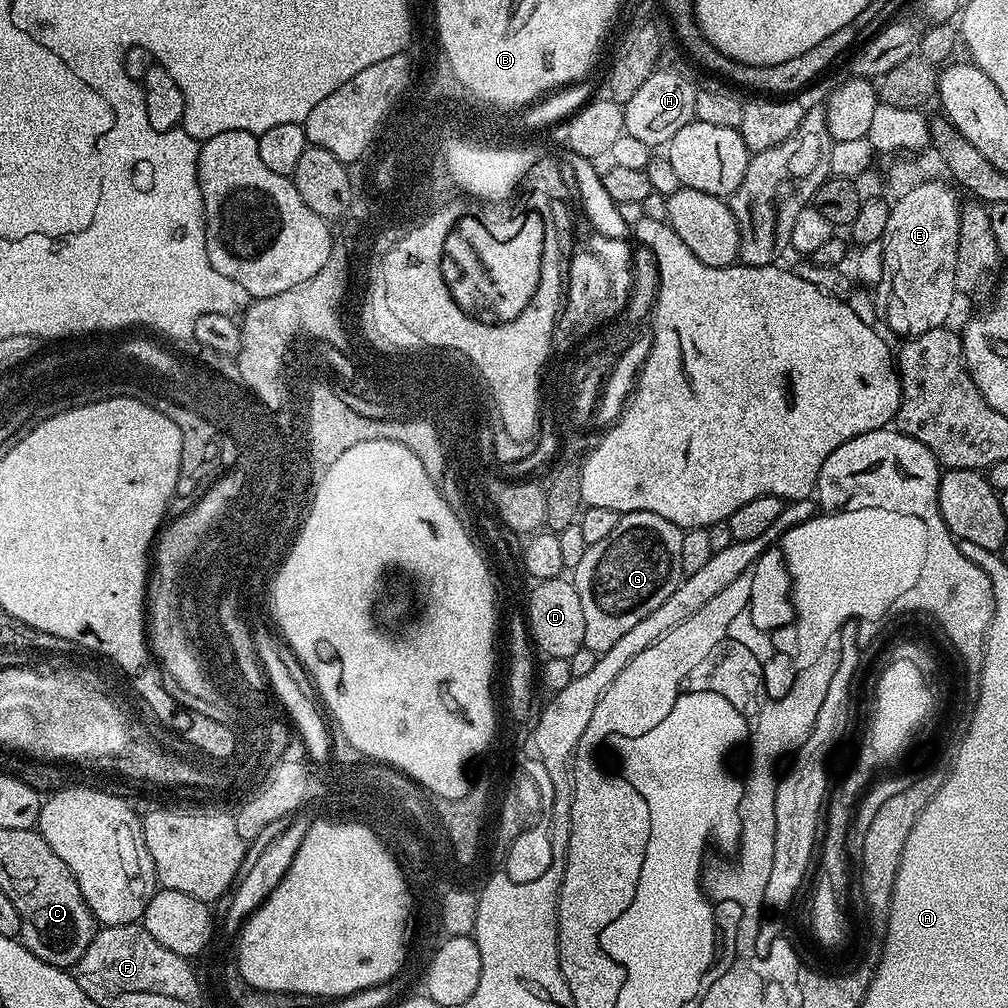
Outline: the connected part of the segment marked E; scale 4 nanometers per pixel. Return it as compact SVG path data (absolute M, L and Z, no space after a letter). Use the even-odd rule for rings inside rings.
M944 180L922 181L908 191L901 191L888 210L886 230L882 237L884 275L888 284L888 301L883 301L882 316L888 319L888 328L900 338L921 336L935 328L943 328L949 322L952 303L958 299L956 290L956 267L958 266L958 228L961 204L956 197L957 189Z

